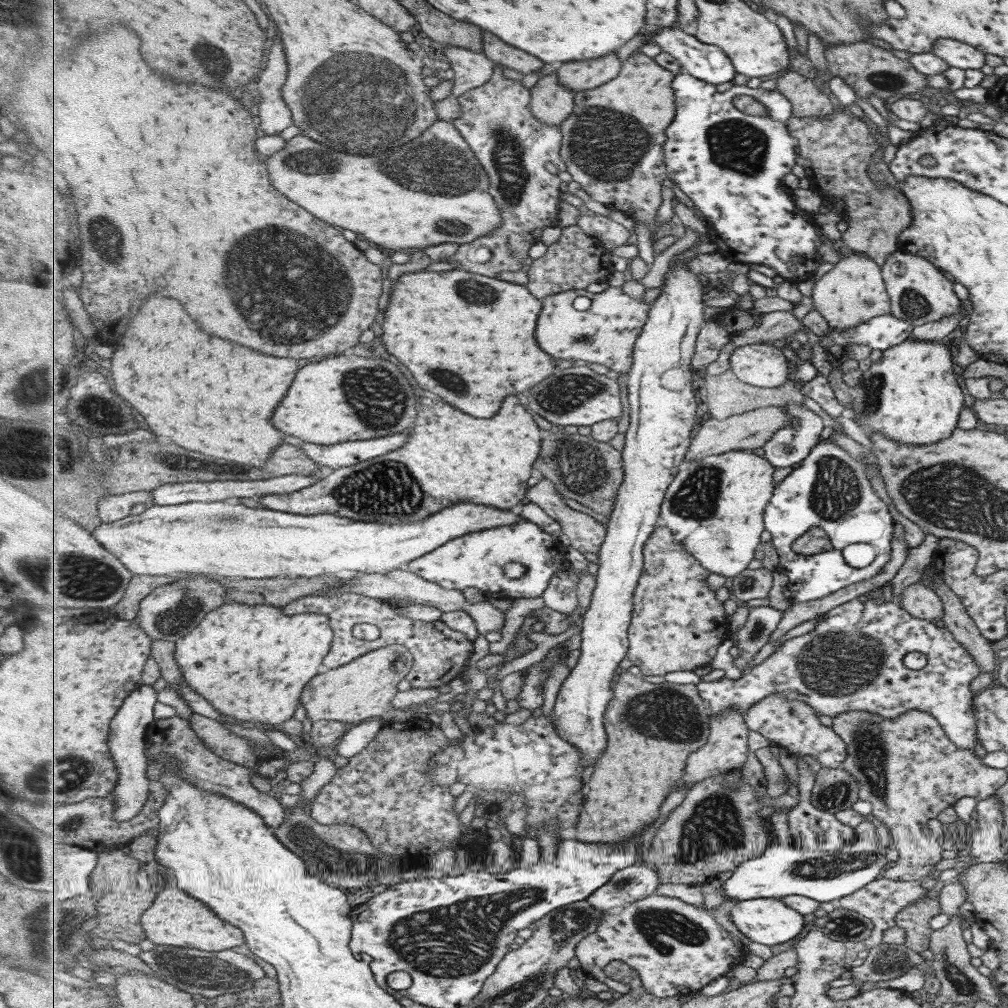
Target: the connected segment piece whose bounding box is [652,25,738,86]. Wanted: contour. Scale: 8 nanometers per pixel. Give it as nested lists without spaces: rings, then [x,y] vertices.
[[[677,25],[663,27],[652,36],[652,40],[663,51],[677,57],[682,62],[682,67],[691,73],[691,76],[699,77],[699,80],[707,81],[711,86],[733,82],[733,78],[737,76],[738,69],[735,68],[727,53],[720,46],[701,42],[694,31],[685,31]]]

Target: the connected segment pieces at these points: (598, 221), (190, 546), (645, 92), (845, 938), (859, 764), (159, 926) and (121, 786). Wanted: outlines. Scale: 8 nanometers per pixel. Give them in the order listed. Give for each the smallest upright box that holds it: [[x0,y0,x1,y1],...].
[[577,211,631,251],[94,501,524,581],[561,52,678,223],[812,900,872,944],[830,709,1006,881],[142,888,246,952],[109,685,159,822]]

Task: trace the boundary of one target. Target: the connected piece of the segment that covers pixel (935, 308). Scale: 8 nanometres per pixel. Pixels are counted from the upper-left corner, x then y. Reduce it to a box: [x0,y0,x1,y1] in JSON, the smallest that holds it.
[880,248,960,326]

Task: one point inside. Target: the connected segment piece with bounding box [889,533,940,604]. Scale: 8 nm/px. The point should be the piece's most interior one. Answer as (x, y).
(917, 558)

